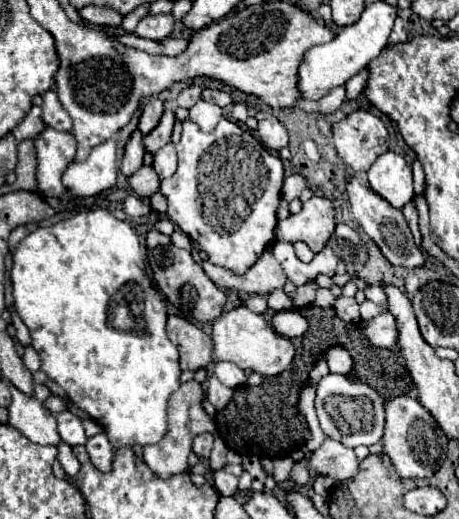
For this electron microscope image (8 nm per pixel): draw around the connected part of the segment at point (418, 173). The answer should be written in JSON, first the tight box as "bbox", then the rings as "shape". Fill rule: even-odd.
{"bbox":[412,160,426,194],"shape":[[[416,160],[412,164],[412,170],[414,170],[414,192],[416,194],[424,194],[426,182],[424,182],[424,168],[422,168],[422,164]]]}

